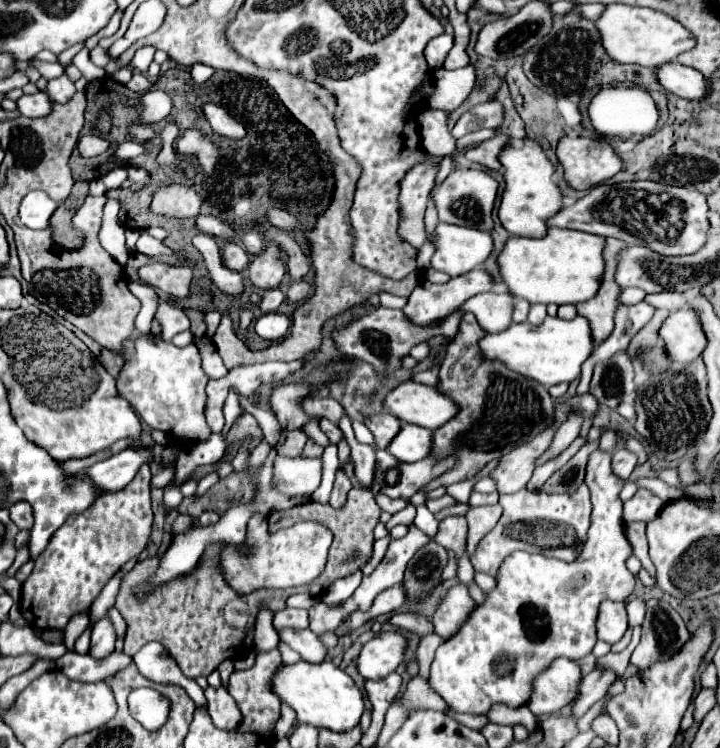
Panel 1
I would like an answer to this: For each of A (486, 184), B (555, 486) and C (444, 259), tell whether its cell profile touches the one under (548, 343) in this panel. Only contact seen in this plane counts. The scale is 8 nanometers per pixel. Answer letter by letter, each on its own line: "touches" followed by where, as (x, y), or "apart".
A: apart
B: apart
C: apart

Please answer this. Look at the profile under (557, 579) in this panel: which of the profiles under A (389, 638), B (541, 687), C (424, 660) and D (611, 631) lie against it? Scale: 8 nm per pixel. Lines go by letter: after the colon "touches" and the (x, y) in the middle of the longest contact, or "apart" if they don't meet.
A: apart
B: touches (546, 668)
C: touches (434, 658)
D: touches (598, 612)

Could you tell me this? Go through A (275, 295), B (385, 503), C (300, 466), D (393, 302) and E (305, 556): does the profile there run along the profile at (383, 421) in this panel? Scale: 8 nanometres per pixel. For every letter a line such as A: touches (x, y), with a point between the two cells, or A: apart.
A: apart
B: apart
C: apart
D: apart
E: apart

